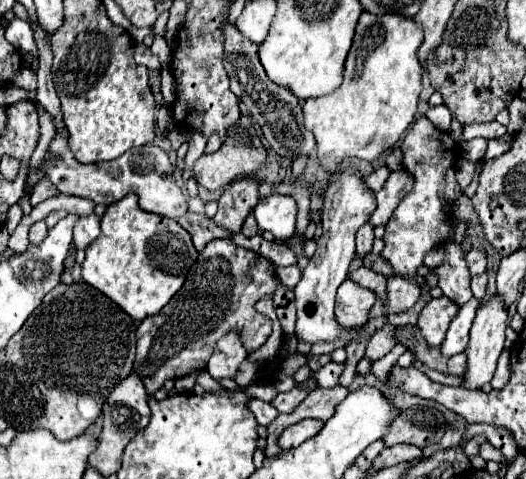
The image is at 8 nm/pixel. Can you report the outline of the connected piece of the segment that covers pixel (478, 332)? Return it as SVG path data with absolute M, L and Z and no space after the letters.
M495 294L483 306L479 306L471 328L471 340L465 350L467 354L467 372L465 372L465 384L463 384L465 388L481 388L483 384L491 382L497 360L503 352L505 328L507 328L507 304L503 302L503 298L499 298L499 294Z

